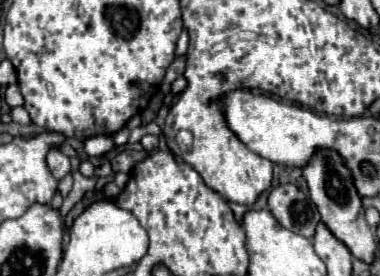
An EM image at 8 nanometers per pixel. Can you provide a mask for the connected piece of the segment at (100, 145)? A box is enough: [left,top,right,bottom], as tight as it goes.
[84,136,114,156]

